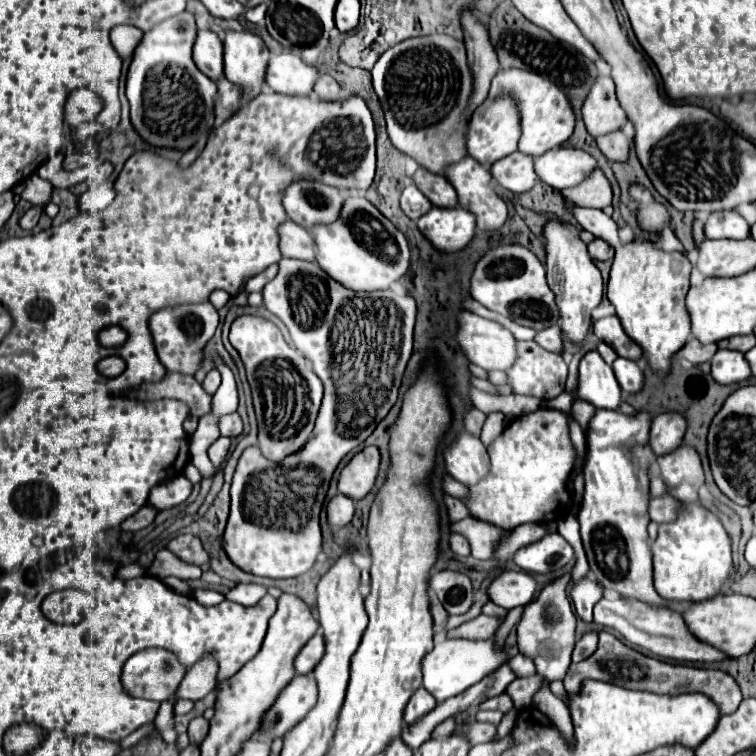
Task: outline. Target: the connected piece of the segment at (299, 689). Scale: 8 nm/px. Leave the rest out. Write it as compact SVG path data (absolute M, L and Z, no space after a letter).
M294 676L294 680L280 692L272 708L264 712L254 738L268 736L270 740L282 738L294 728L306 712L316 704L316 682L312 676Z

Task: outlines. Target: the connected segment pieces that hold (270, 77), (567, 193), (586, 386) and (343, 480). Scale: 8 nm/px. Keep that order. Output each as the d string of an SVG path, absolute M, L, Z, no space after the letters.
M290 52L274 54L268 60L266 84L274 92L290 94L290 96L308 96L316 78L318 78L318 70L304 64L298 56Z
M594 168L592 174L586 180L582 180L582 184L564 188L560 192L572 204L586 208L604 208L612 202L612 188L600 168Z
M596 350L588 352L580 360L576 390L562 392L560 396L552 398L548 406L562 412L570 412L576 400L588 400L594 408L608 408L608 410L618 410L622 404L622 390L612 372L612 366L608 366Z
M368 446L360 450L340 472L338 490L346 496L352 496L352 500L360 500L374 488L378 472L380 472L380 452L376 446Z

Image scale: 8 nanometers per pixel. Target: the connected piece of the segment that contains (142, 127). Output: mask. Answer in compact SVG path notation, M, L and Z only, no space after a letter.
M182 12L148 30L134 50L126 80L126 98L130 102L132 126L150 146L186 152L198 142L202 128L204 134L212 130L216 84L192 62L194 38L194 16L190 12Z

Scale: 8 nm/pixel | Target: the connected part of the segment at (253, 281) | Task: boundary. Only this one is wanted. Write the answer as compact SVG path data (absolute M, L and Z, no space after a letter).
M272 264L272 266L268 266L266 270L262 270L260 274L252 276L252 278L246 282L246 292L260 292L260 290L276 276L276 272L278 272L278 268L276 268L276 264Z

